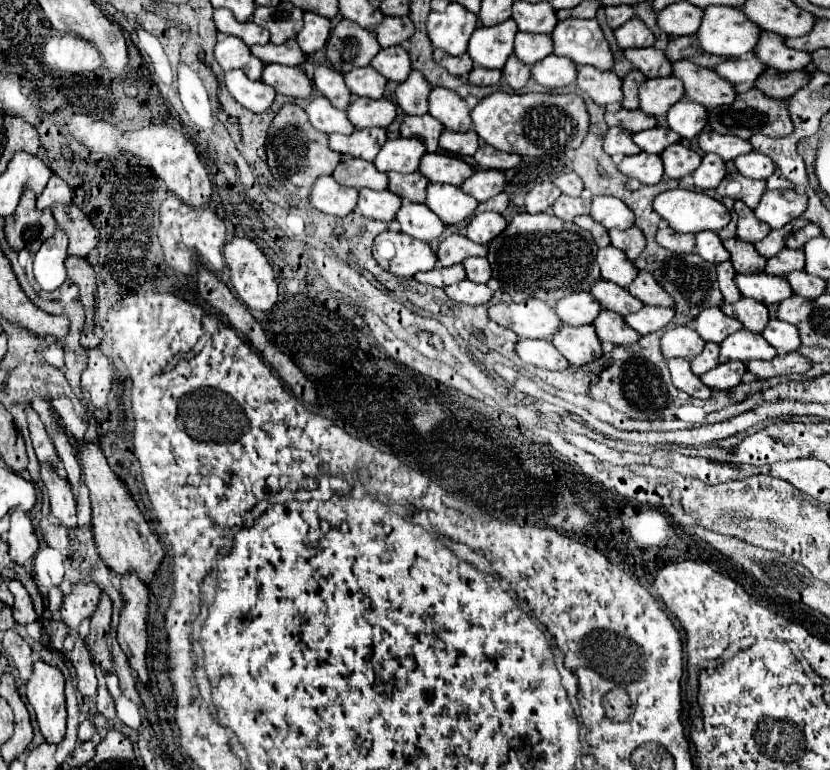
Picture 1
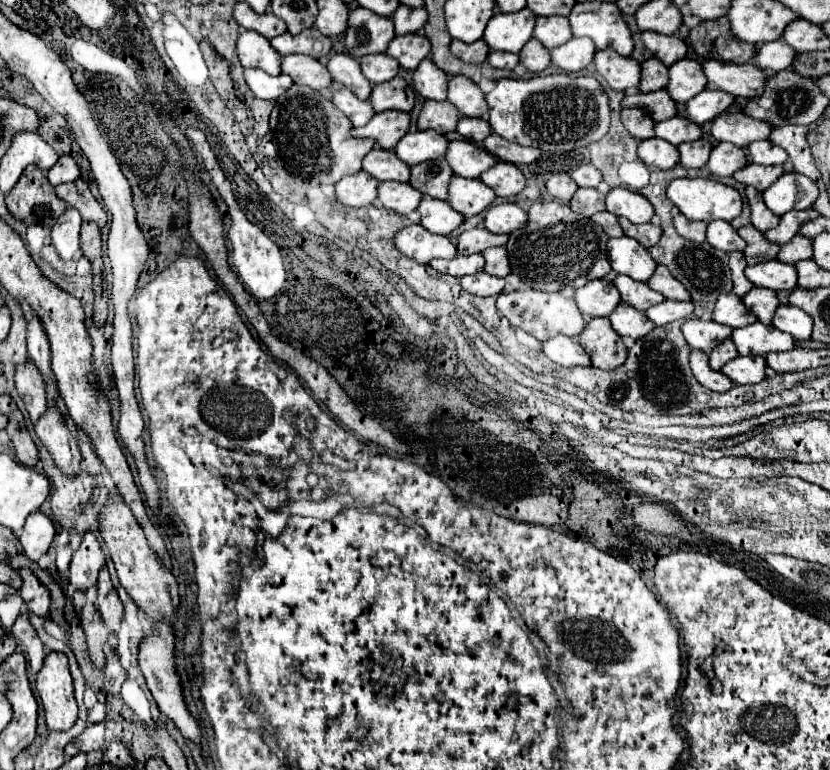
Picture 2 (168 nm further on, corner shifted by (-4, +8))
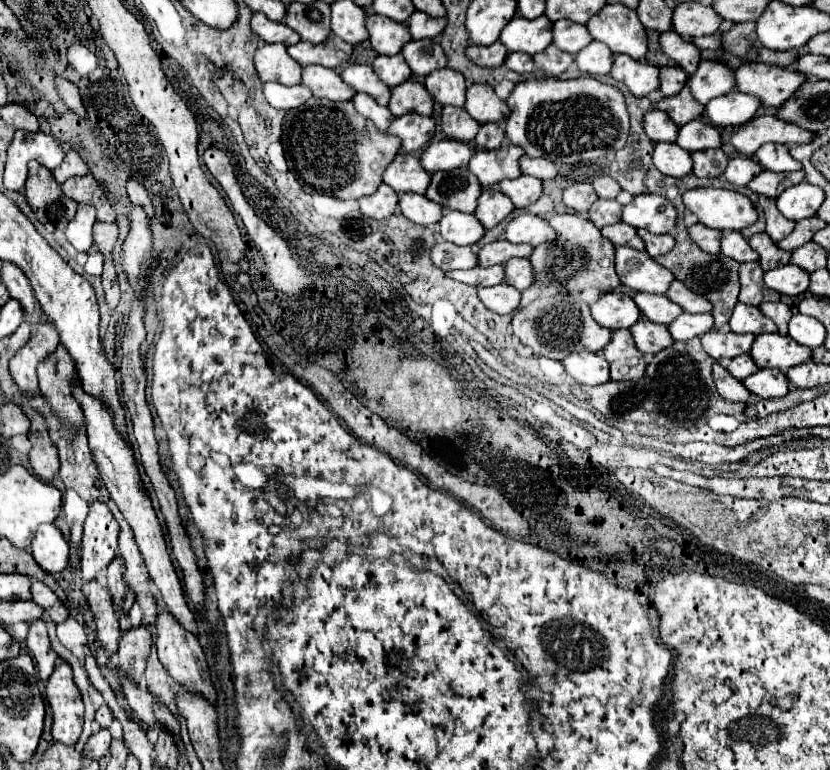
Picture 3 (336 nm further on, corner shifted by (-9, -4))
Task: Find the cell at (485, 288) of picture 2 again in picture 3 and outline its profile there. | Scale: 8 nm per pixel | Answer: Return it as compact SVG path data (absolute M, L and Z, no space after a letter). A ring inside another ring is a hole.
M505 282L491 288L477 288L477 294L479 294L479 300L497 314L509 314L517 310L519 298L521 298L521 292Z

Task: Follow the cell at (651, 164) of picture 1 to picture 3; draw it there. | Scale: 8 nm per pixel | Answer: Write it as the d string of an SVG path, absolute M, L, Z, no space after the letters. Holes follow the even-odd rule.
M655 144L653 166L665 176L687 176L691 172L691 156L687 150L681 150L677 144Z

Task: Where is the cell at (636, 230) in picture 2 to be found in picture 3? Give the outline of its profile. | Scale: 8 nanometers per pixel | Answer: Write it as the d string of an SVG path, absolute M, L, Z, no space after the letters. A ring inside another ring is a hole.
M637 230L637 234L643 238L645 242L645 250L649 252L649 256L659 256L659 254L667 254L673 246L675 246L675 238L671 234L661 234L661 236L655 236L647 230Z

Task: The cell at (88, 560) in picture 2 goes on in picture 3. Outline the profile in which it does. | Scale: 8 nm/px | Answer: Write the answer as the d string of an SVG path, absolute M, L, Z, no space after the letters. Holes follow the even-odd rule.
M95 502L83 526L81 574L83 582L91 582L115 558L119 524L103 502Z

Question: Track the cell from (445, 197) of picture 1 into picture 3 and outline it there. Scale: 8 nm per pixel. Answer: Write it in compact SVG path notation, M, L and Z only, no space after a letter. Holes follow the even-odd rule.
M483 190L479 194L479 206L475 208L473 216L485 226L485 228L493 228L497 226L501 220L505 220L511 212L515 210L515 206L511 204L511 200L497 192L497 190Z

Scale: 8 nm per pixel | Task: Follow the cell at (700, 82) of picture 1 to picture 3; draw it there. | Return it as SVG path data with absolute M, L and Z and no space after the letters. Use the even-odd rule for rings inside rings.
M743 64L735 70L735 88L759 98L763 106L773 108L779 108L803 82L803 74L779 66Z

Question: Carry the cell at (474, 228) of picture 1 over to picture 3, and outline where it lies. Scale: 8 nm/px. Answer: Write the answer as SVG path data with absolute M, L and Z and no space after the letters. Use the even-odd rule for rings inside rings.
M521 214L505 226L505 238L513 244L525 242L531 246L539 246L543 242L555 240L555 230L541 216Z

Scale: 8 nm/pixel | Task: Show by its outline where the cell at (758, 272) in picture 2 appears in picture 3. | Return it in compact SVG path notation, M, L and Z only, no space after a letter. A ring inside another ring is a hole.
M787 264L787 266L779 266L775 270L765 272L763 282L767 288L771 288L779 294L797 296L797 294L803 294L807 290L809 274L805 270L801 270L799 266Z

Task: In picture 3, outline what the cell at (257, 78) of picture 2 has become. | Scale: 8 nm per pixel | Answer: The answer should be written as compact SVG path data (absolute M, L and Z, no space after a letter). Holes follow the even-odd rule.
M265 82L263 94L265 94L267 102L273 108L279 108L279 110L297 108L311 98L311 90L301 86L301 84L299 86L283 86L283 84L277 84L277 82Z

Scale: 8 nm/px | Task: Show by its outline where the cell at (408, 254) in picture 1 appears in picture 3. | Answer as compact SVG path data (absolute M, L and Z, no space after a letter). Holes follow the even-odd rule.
M437 242L431 248L431 262L441 268L443 272L447 270L467 270L477 264L477 256L471 246L457 246L451 242Z

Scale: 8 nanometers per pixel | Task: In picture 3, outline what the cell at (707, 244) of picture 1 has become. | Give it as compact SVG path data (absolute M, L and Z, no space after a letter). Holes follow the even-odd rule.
M723 232L721 238L721 252L737 262L753 262L757 260L757 252L747 244L741 232Z

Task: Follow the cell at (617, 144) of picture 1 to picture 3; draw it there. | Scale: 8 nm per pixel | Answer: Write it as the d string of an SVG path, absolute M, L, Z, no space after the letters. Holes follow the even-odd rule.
M649 110L643 116L643 128L653 142L675 142L679 130L661 110Z

